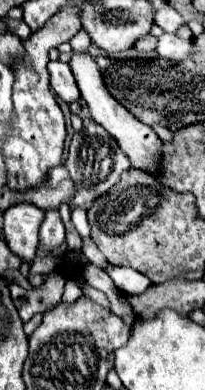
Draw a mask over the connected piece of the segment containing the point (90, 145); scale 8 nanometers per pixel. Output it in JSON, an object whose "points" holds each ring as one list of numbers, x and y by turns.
{"points":[[90,118,84,120,84,128,80,132,74,132,72,144,68,150,68,158,64,164,66,164,68,172,72,174,72,180,76,182,76,198,72,198,70,208,74,208,74,206,88,208,92,204,92,200,96,200,100,194,108,192,108,188,112,188,120,180,120,174,130,168,130,160,120,150,118,142,100,124,96,124]]}

